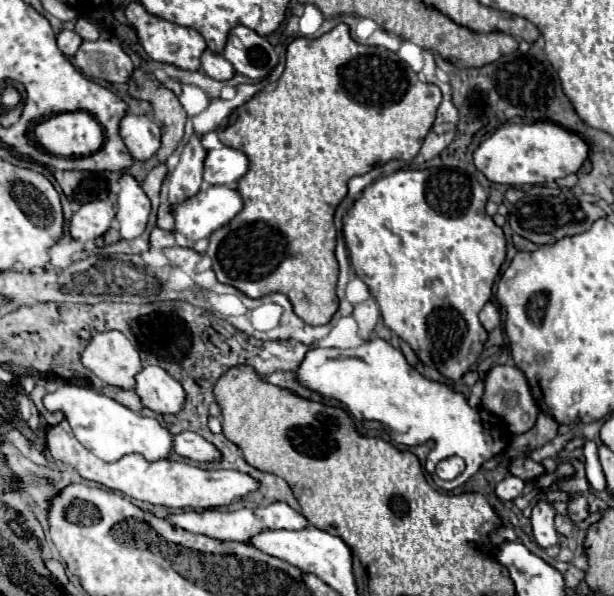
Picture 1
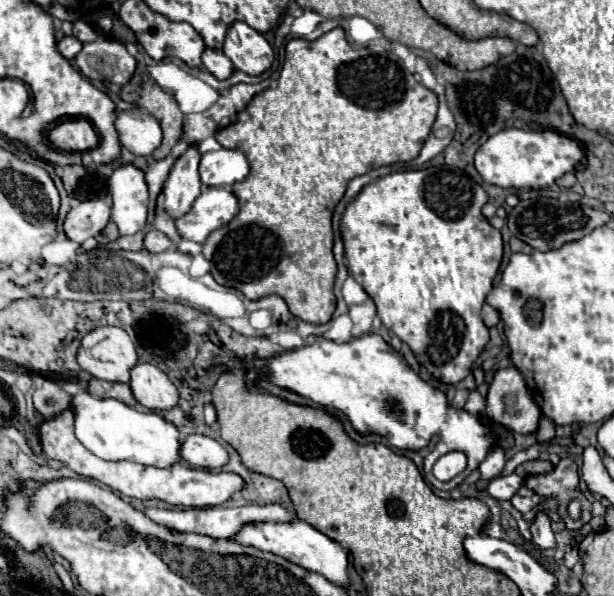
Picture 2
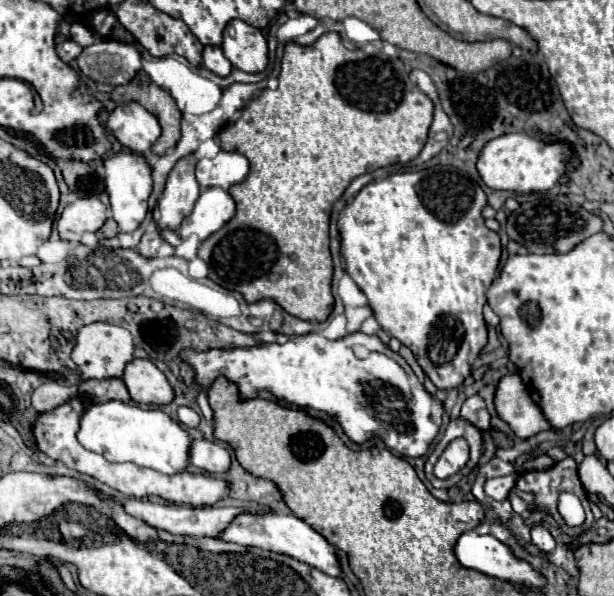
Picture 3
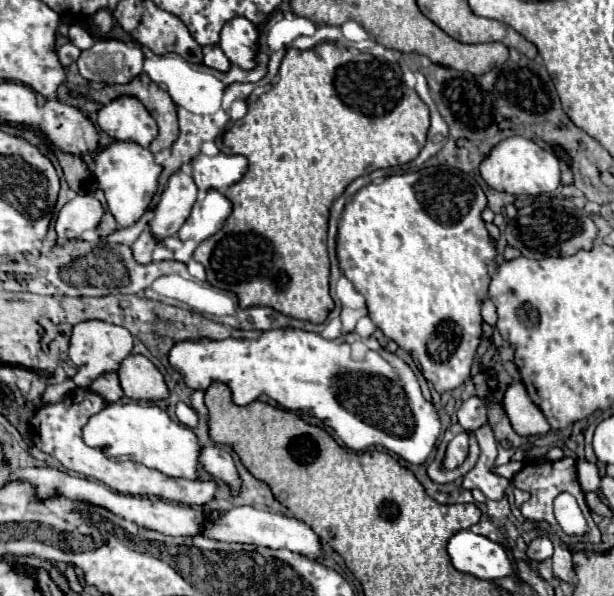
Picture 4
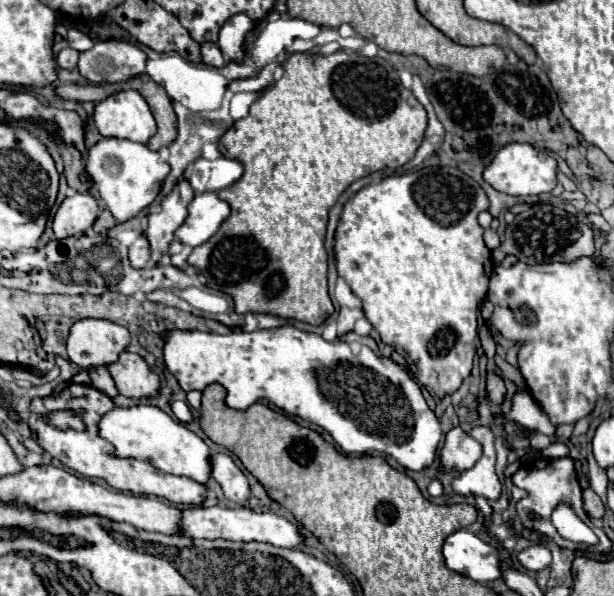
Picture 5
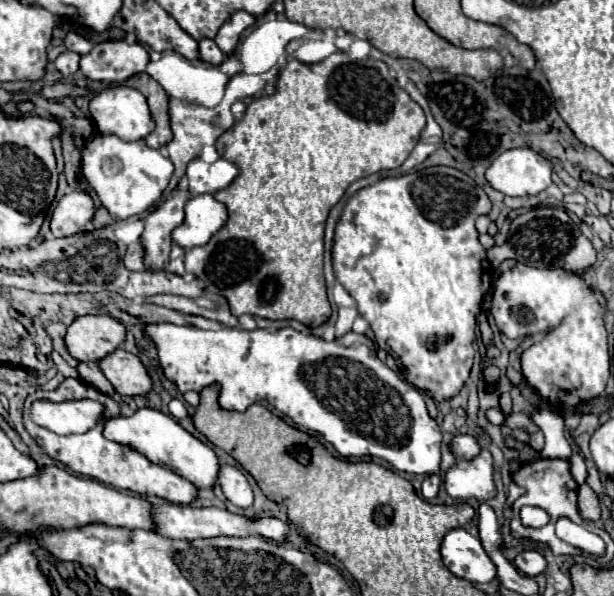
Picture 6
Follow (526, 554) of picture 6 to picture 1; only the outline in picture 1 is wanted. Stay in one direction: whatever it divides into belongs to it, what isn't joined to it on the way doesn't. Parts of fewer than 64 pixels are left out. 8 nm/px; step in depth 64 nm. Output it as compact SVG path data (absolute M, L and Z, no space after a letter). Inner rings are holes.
M540 498L538 504L532 508L532 534L542 548L550 548L558 542L558 534L554 530L554 514L554 506L546 498Z

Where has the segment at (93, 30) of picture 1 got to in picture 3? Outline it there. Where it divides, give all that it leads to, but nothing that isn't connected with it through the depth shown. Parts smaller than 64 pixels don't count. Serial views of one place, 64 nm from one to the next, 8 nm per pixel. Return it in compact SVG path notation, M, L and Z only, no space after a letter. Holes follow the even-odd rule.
M80 22L72 24L70 32L72 32L72 34L70 34L70 38L72 38L74 42L78 42L82 48L86 48L86 46L90 46L90 44L94 44L94 42L96 42L96 36L94 36L94 32L92 32L88 26L80 24Z

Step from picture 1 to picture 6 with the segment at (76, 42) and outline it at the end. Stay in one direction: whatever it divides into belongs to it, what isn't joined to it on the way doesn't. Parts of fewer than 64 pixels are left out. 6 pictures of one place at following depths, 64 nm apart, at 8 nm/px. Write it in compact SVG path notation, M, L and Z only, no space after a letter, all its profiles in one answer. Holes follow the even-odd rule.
M62 52L58 58L56 58L56 68L64 74L64 76L72 76L76 70L78 70L78 62L80 62L80 54L76 52Z

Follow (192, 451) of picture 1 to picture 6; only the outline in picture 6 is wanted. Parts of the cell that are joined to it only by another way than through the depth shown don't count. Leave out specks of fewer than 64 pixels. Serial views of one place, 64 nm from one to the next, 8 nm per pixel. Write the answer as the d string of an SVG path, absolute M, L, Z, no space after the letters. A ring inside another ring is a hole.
M220 464L220 472L218 472L218 484L224 492L224 496L238 508L248 508L252 506L254 502L254 496L252 496L252 488L246 480L246 476L230 466L230 464Z

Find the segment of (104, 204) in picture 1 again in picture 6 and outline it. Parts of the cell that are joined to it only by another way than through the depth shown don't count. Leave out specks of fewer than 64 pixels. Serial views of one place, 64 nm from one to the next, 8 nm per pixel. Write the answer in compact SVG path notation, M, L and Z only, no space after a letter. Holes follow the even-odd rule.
M86 192L66 194L58 202L58 206L52 214L52 220L50 220L52 234L58 238L66 238L66 236L86 230L94 218L94 212L96 212L96 208L94 208L94 200L90 194L86 194Z

